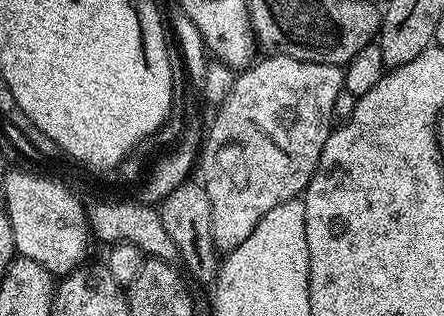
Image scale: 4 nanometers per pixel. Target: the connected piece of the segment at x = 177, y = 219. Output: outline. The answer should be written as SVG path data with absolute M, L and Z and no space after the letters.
M202 181L183 182L158 203L157 209L166 231L169 232L170 239L177 244L177 252L185 270L187 265L186 273L199 282L214 283L219 273L221 258L215 249L211 235L213 207L209 205L209 192L205 192Z

